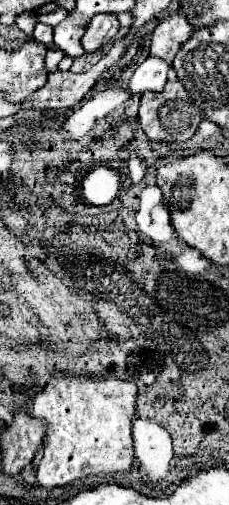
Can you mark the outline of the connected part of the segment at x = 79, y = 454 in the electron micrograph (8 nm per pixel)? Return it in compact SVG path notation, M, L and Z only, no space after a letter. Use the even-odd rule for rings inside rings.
M55 372L43 390L33 398L31 414L45 420L47 434L43 440L43 458L37 464L37 482L45 488L63 486L77 478L99 474L99 472L119 472L129 470L135 460L135 444L131 436L131 416L135 414L135 384L115 378L95 378L79 376L73 378L67 372Z

